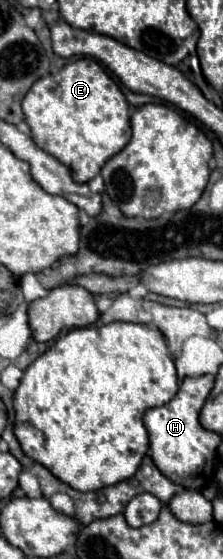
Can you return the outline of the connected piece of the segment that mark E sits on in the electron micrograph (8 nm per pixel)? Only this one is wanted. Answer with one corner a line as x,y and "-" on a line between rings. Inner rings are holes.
91,57
71,61
57,73
35,81
23,97
23,115
33,141
67,165
75,183
87,183
99,175
105,161
131,139
129,105
119,85

